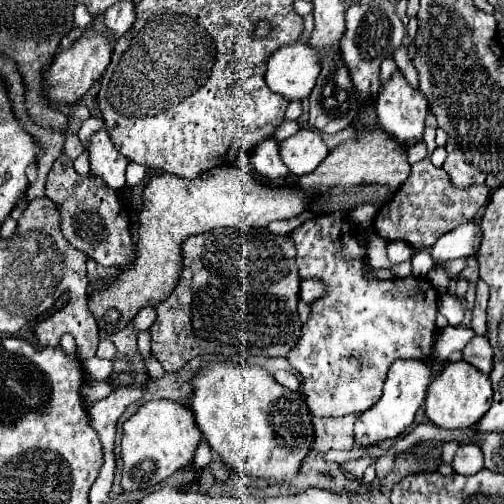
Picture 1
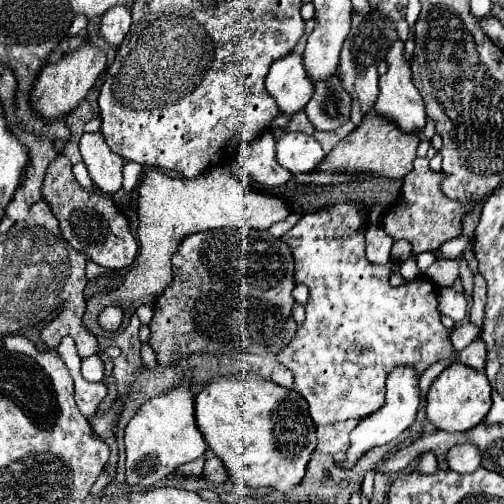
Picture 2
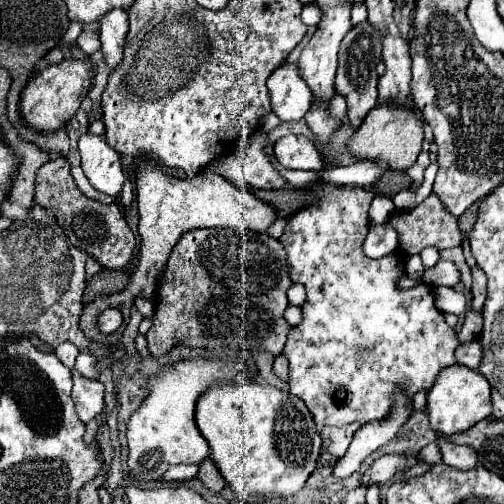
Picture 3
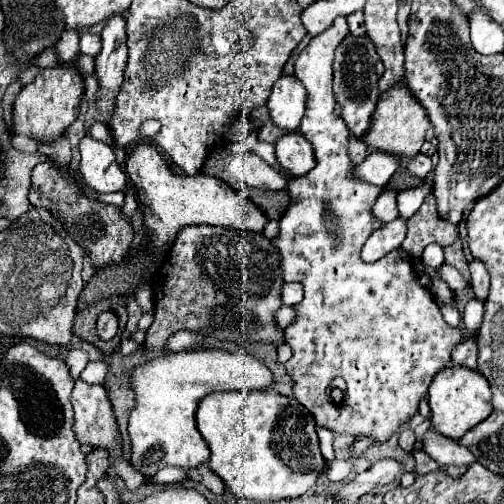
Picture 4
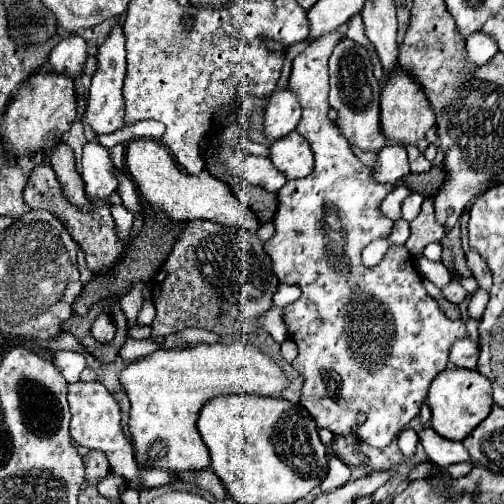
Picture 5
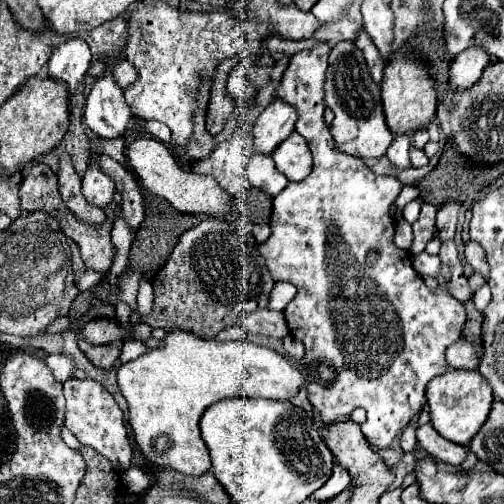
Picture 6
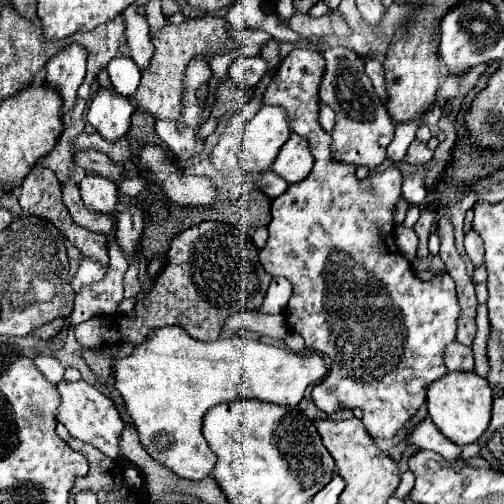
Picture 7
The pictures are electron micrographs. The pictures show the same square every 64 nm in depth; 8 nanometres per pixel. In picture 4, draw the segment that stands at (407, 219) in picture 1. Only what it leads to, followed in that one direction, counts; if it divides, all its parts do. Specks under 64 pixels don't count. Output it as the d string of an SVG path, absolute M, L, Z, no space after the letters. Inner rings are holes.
M416 154L416 158L406 160L406 168L408 168L412 174L424 178L424 176L432 170L432 162L430 162L430 158L428 158L426 154ZM426 196L422 208L406 222L406 226L408 226L408 236L402 242L402 248L412 258L420 258L422 250L432 242L448 246L456 240L456 226L438 216L434 196Z

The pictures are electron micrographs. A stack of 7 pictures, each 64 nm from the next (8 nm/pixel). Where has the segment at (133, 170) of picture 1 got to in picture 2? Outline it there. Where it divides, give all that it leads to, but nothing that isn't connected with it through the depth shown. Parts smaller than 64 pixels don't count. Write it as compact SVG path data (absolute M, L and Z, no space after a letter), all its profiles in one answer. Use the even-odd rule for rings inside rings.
M128 162L124 166L124 192L130 194L130 190L134 190L134 186L138 184L140 180L140 174L142 174L142 166L136 164L136 162Z

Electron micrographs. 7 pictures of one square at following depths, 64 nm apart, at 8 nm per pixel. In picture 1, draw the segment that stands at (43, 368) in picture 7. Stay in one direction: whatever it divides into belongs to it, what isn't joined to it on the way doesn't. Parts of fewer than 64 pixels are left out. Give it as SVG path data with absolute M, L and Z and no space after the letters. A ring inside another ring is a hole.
M98 356L82 362L84 372L88 372L88 380L108 380L112 372L112 360L102 360Z

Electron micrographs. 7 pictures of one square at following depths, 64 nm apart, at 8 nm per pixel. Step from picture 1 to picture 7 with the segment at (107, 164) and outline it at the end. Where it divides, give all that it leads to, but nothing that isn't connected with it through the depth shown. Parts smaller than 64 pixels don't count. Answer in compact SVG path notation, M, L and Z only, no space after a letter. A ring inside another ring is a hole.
M90 176L80 182L80 194L86 208L92 208L94 212L112 214L118 206L118 192L112 180L102 176Z

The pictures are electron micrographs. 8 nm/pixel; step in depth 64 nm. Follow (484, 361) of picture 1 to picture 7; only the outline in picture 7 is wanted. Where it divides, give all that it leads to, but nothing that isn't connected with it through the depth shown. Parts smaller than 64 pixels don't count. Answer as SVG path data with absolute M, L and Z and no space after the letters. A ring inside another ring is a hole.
M452 342L446 346L444 352L444 364L448 372L468 372L474 370L474 354L470 346Z

